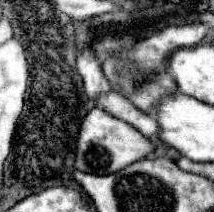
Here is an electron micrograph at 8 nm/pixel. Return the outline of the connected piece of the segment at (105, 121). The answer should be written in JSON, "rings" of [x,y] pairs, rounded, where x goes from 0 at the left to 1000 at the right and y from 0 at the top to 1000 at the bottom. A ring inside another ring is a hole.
{"rings":[[[435,505],[388,552],[369,618],[360,618],[360,722],[350,722],[350,788],[397,816],[444,825],[500,825],[565,807],[575,788],[668,750],[687,722],[715,712],[715,675],[668,646],[640,608],[621,608],[603,580],[519,552],[500,524]]]}

